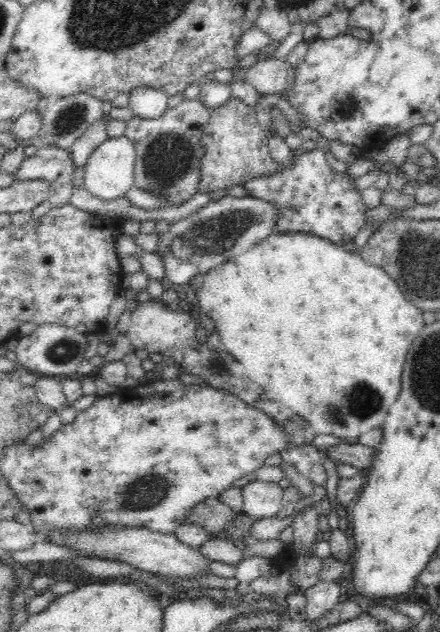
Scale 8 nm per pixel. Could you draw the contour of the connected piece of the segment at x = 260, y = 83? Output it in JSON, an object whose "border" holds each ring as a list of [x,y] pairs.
{"border":[[[263,56],[254,66],[247,68],[245,81],[261,95],[277,94],[287,84],[288,66],[276,56]]]}

